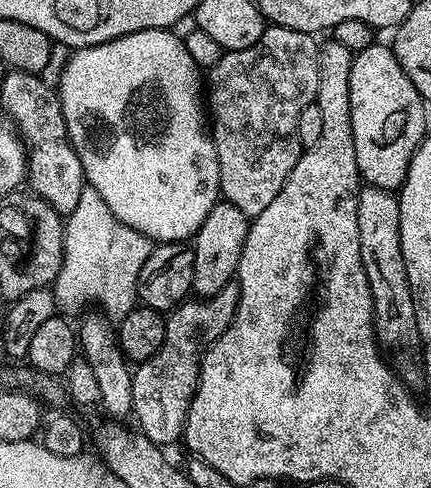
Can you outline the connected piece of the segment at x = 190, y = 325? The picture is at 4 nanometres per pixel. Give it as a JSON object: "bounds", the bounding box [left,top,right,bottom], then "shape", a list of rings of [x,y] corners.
{"bounds":[131,282,240,445],"shape":[[[231,282],[217,295],[193,297],[174,307],[165,320],[165,336],[163,345],[159,345],[159,353],[145,363],[136,364],[131,385],[132,418],[137,419],[140,433],[151,442],[166,445],[182,438],[185,418],[197,391],[201,359],[231,325],[240,292],[236,282]]]}

